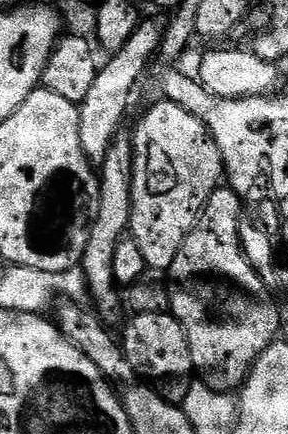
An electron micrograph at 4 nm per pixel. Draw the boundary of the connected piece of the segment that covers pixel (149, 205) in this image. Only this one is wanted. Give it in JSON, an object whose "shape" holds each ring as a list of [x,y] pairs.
{"shape":[[[160,101],[141,119],[141,124],[137,127],[137,132],[132,132],[133,140],[133,212],[131,213],[131,221],[129,222],[129,231],[131,237],[139,245],[139,249],[143,252],[143,261],[146,268],[154,271],[168,272],[169,266],[175,261],[175,257],[179,257],[179,249],[183,249],[183,241],[193,232],[193,228],[197,225],[202,211],[205,209],[205,203],[211,197],[211,193],[222,186],[223,176],[225,175],[225,162],[221,160],[221,154],[217,148],[217,142],[213,140],[209,130],[205,128],[205,123],[199,117],[195,117],[191,113],[187,113],[187,109],[183,109],[179,105],[168,101]]]}

